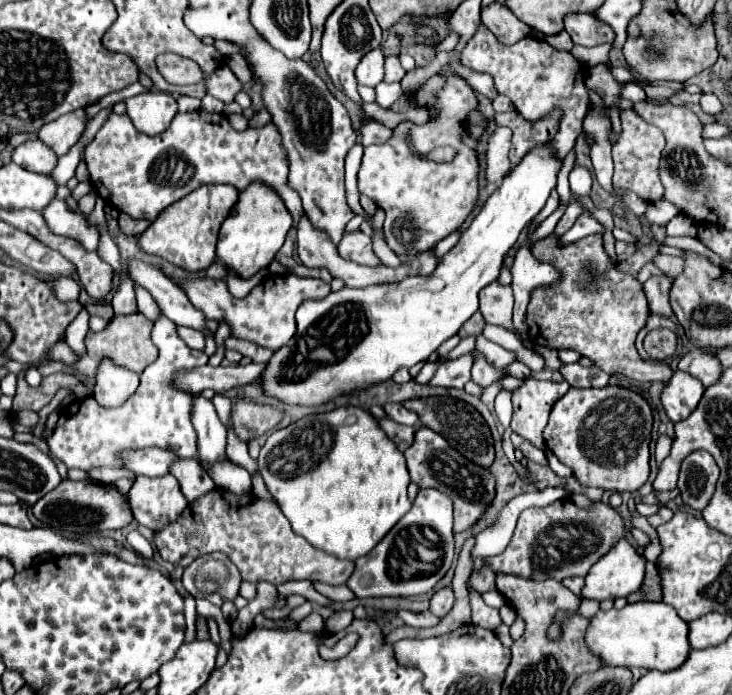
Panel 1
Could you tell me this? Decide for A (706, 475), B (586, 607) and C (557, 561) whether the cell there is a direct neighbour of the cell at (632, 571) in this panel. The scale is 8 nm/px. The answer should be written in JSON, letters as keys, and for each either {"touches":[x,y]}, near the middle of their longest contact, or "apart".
{"A":"apart","B":{"touches":[591,599]},"C":{"touches":[603,555]}}

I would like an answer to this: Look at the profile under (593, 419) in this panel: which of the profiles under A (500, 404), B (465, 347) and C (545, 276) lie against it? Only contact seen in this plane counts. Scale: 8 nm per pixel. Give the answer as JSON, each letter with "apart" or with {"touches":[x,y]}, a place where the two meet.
{"A":"apart","B":"apart","C":"apart"}

